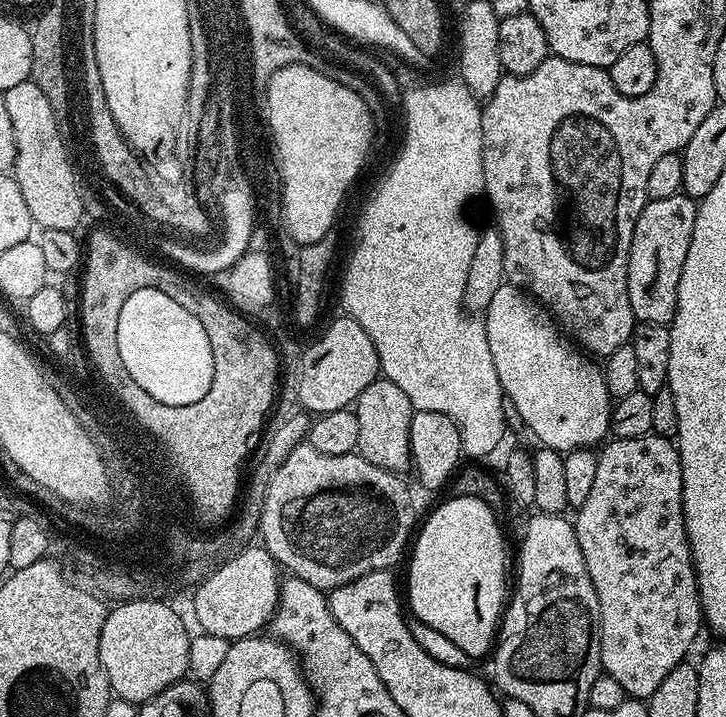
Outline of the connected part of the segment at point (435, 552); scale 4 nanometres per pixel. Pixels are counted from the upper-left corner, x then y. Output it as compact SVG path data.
M452 496L429 514L424 525L419 525L418 535L411 549L413 552L412 565L408 568L407 607L410 612L412 607L413 614L426 627L433 628L440 636L445 636L458 651L465 652L468 656L487 657L493 651L494 641L498 636L498 625L506 608L504 587L507 584L509 587L510 572L508 576L508 564L504 561L504 536L500 533L496 516L497 513L478 498Z

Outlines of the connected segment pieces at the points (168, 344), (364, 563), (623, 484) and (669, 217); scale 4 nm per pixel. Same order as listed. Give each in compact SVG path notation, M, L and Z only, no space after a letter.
M141 286L130 294L122 315L118 318L118 347L131 375L160 400L172 400L172 404L184 404L184 400L196 400L204 388L208 388L208 376L212 376L212 360L208 360L208 343L200 324L180 312L172 300L164 300L164 290L158 286Z
M301 442L274 468L267 482L265 496L258 508L258 535L264 539L262 546L281 569L289 568L287 571L291 575L321 590L337 588L362 578L362 574L395 569L404 547L405 552L409 547L417 523L416 512L412 509L412 492L404 485L404 479L403 475L374 466L374 462L366 462L366 458L356 452L318 454L314 446Z
M649 434L642 438L609 439L599 449L596 461L598 470L594 473L594 486L582 502L582 506L575 509L574 523L578 546L582 546L582 558L586 558L586 570L590 570L590 582L594 582L594 590L598 598L598 615L600 617L600 666L622 686L625 697L651 698L654 690L662 686L662 678L674 670L674 666L685 663L688 651L696 640L696 635L702 628L702 609L700 595L696 589L696 571L692 565L692 551L686 538L684 525L684 511L682 510L682 462L675 443L669 437Z
M681 194L649 200L638 214L628 251L628 293L630 306L641 324L672 323L678 306L678 278L682 278L682 262L686 262L686 250L690 250L690 234L694 234L696 206L693 197Z

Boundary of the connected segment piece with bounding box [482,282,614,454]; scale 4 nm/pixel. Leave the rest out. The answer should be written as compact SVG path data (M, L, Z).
M506 282L498 286L482 319L486 342L490 342L490 358L494 358L494 370L498 370L498 382L504 392L504 399L511 411L513 408L520 415L521 422L540 439L539 443L543 447L563 454L573 452L575 448L592 448L609 435L614 401L608 393L601 365L566 339L552 313L543 304L533 299L524 289Z

